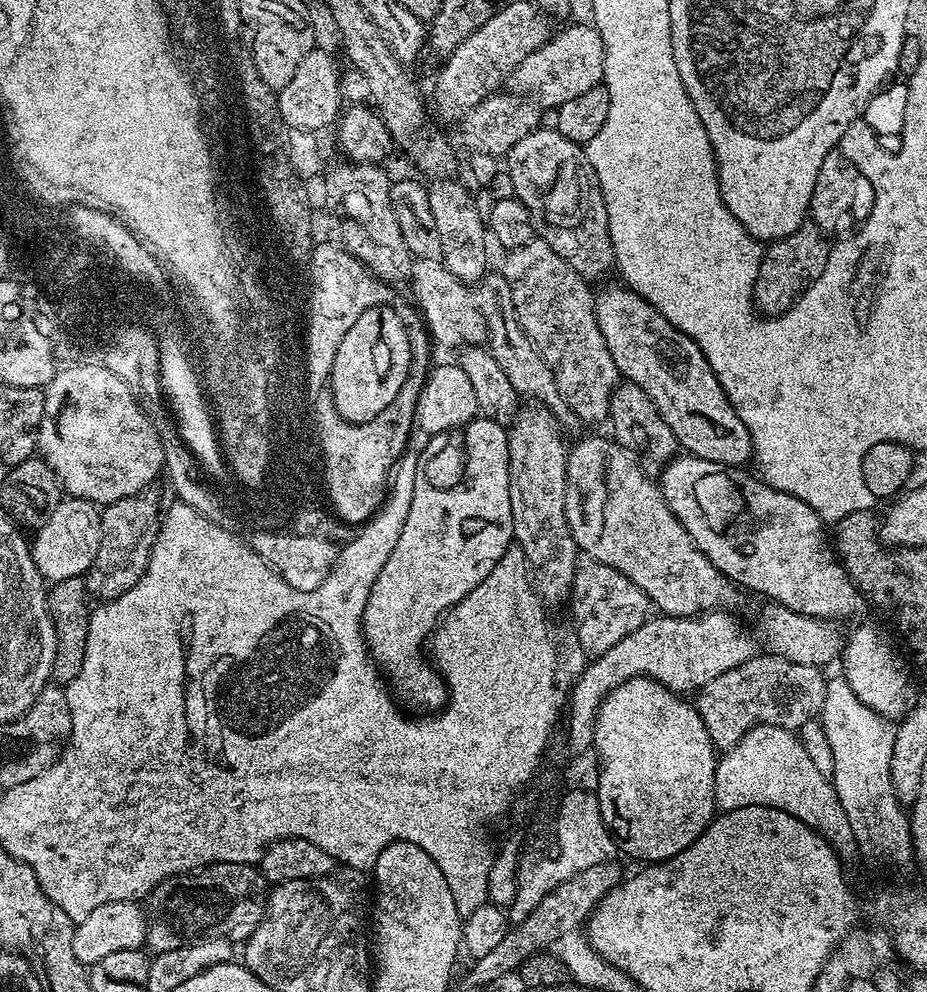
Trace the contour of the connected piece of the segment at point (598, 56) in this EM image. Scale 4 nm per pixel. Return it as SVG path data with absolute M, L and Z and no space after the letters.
M591 23L576 24L560 33L557 38L550 38L541 48L534 50L512 71L510 88L519 94L539 104L541 109L555 110L562 102L570 102L570 98L597 87L604 79L604 63L606 50L602 46L602 34Z

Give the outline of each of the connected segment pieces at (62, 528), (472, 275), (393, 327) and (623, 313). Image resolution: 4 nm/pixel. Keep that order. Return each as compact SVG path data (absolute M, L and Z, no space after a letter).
M76 497L62 498L57 509L50 514L50 519L44 523L35 533L36 541L31 541L32 561L35 568L39 570L41 577L45 581L56 583L64 581L66 578L84 576L90 566L93 565L94 558L97 557L98 547L101 546L101 509L94 503L86 499Z
M446 180L442 184L428 188L430 210L434 210L434 222L438 222L438 242L442 242L440 260L458 279L465 282L478 282L489 271L488 244L490 236L486 231L486 220L472 205L468 192L460 184Z
M392 306L366 310L358 318L358 322L354 322L354 326L350 326L350 330L344 335L342 342L338 342L331 357L330 395L336 407L336 413L349 424L365 423L374 418L376 414L381 413L385 406L394 401L394 397L407 378L412 360L410 346L414 341L406 338L404 316L396 313L396 310Z
M627 286L619 287L597 291L594 299L598 330L606 338L610 358L614 358L621 377L646 390L658 414L662 414L662 422L674 430L676 443L685 453L725 466L753 459L753 429L738 418L699 343L675 328L650 301Z

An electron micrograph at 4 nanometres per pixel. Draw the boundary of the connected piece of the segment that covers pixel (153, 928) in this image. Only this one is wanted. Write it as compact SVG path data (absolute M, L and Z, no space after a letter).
M207 864L204 868L196 868L192 872L166 878L150 894L153 912L150 912L151 919L148 920L147 947L152 947L151 951L157 953L178 950L196 940L210 938L243 942L250 934L254 934L254 930L262 922L264 911L268 909L269 891L270 885L261 876L259 867L251 864Z

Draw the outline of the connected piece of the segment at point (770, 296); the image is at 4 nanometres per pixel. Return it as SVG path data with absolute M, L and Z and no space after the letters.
M811 222L804 223L786 238L771 241L760 257L758 278L752 287L752 298L757 313L779 314L792 307L800 293L819 278L822 270L826 270L829 251L829 237Z

